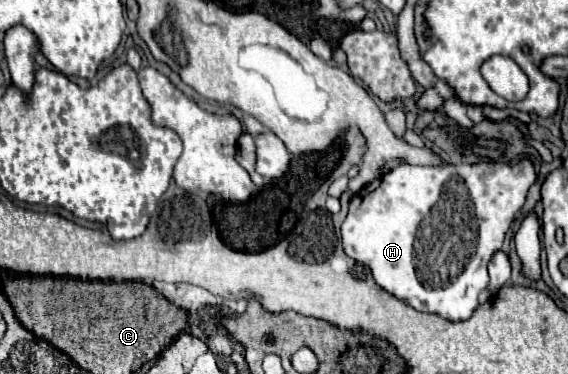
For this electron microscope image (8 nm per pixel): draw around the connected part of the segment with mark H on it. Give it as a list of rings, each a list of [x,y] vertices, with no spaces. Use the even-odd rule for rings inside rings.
[[[520,157],[516,163],[398,165],[352,197],[348,215],[342,223],[344,251],[352,259],[368,265],[382,289],[414,305],[414,309],[438,313],[450,321],[464,321],[488,289],[488,261],[494,251],[502,247],[504,235],[514,215],[522,209],[534,181],[536,171],[530,157]],[[438,225],[446,229],[446,245],[444,237],[438,235]]]

